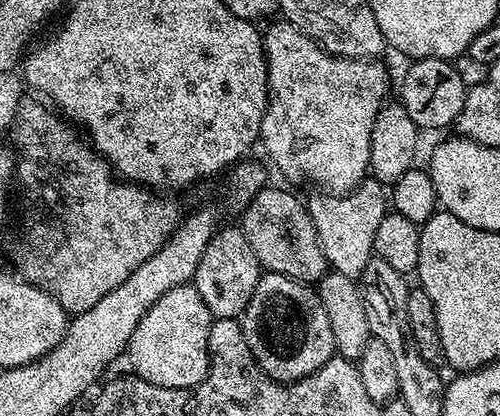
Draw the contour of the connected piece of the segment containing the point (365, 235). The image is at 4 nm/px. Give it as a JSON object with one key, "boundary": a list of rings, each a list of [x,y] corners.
{"boundary":[[[365,178],[350,192],[337,194],[316,190],[313,193],[306,200],[308,213],[314,222],[322,254],[328,259],[329,269],[338,274],[359,278],[362,270],[366,270],[366,266],[374,258],[374,233],[378,231],[384,215],[390,211],[390,196],[385,185],[375,178]]]}

